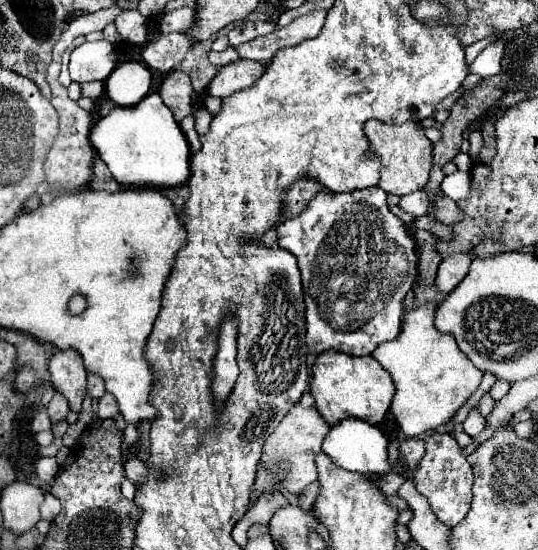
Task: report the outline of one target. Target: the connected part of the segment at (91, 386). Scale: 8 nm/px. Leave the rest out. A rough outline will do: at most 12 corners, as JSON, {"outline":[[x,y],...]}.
{"outline":[[88,374],[88,394],[100,398],[106,392],[98,374]]}

